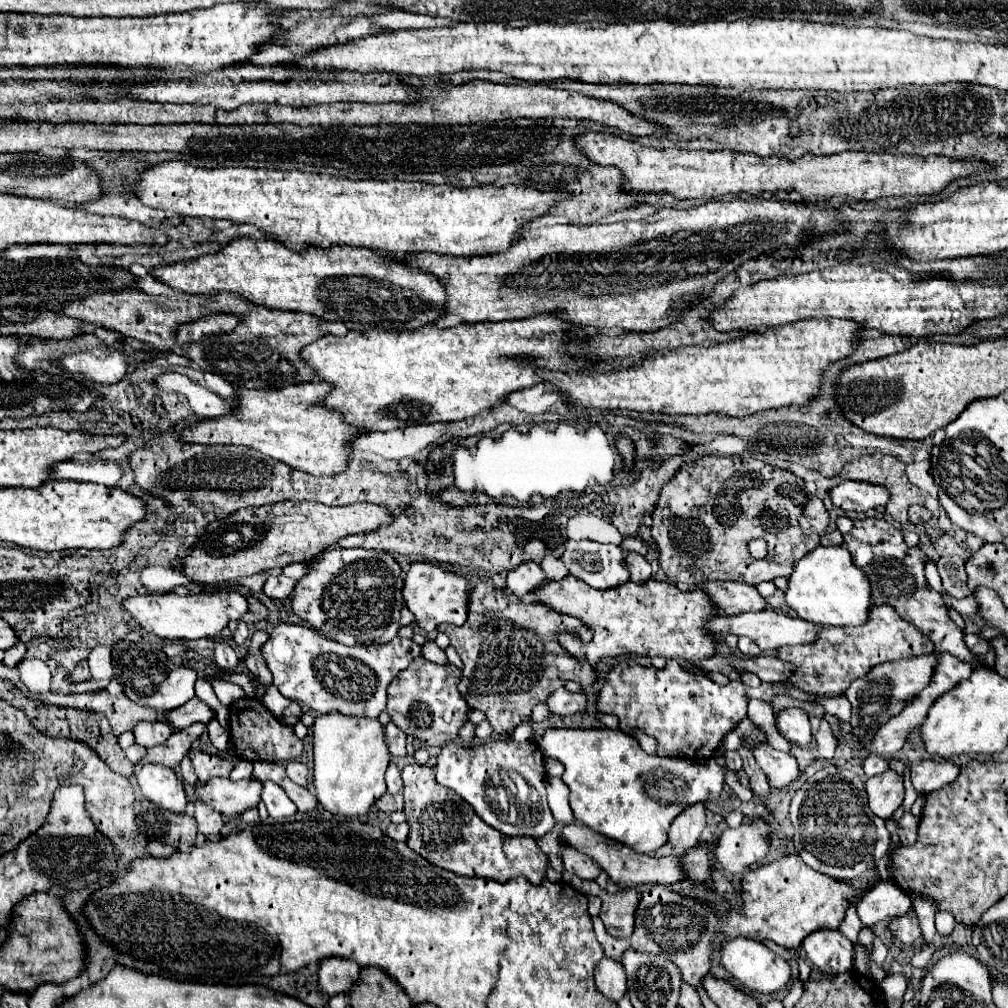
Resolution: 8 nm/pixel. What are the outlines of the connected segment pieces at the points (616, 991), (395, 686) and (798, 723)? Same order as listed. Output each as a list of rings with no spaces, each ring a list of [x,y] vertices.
[[[601,958],[599,964],[595,966],[595,984],[597,990],[613,1002],[619,1002],[619,998],[625,996],[627,986],[625,986],[625,972],[621,964],[615,964],[615,960]]]
[[[423,656],[415,658],[405,670],[401,670],[387,688],[387,712],[395,726],[399,726],[407,736],[417,734],[419,742],[429,746],[441,746],[457,740],[459,728],[467,722],[467,702],[459,696],[457,684],[461,680],[461,670],[455,664],[435,664]]]
[[[787,708],[777,714],[777,728],[781,736],[795,744],[795,746],[807,746],[811,742],[811,726],[809,716],[801,708]]]

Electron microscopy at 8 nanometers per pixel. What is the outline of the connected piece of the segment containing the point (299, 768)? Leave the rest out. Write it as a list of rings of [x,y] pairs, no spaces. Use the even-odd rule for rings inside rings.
[[[297,760],[287,762],[287,776],[299,786],[307,786],[309,784],[309,768],[303,762],[297,762]]]

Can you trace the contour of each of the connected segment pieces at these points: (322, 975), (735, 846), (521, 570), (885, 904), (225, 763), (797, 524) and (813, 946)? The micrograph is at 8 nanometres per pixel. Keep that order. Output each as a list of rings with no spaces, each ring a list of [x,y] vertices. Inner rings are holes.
[[[325,958],[319,962],[319,986],[329,996],[347,992],[351,984],[359,978],[359,964],[347,958]]]
[[[765,816],[749,818],[747,826],[727,828],[717,842],[717,862],[729,874],[741,874],[743,868],[761,862],[769,852],[771,826]]]
[[[521,562],[517,568],[513,568],[507,574],[507,588],[513,590],[513,594],[519,598],[531,594],[543,582],[545,582],[545,574],[535,562]]]
[[[881,880],[863,898],[853,898],[857,904],[857,914],[865,926],[875,926],[877,922],[903,916],[909,912],[909,894],[897,884]]]
[[[189,750],[189,758],[199,782],[207,782],[213,776],[229,776],[233,770],[233,764],[227,758],[211,756],[197,750]]]
[[[739,454],[739,456],[727,456],[727,458],[721,458],[721,456],[703,456],[699,460],[693,460],[693,462],[685,462],[675,474],[671,480],[667,480],[661,488],[661,494],[659,494],[659,502],[651,514],[653,518],[653,526],[651,526],[651,534],[653,534],[653,540],[657,542],[659,546],[659,564],[661,568],[665,570],[665,574],[673,580],[673,582],[683,582],[683,584],[699,584],[699,582],[707,582],[707,580],[733,580],[733,582],[743,582],[743,584],[759,584],[763,580],[773,580],[777,576],[789,576],[791,574],[791,568],[793,568],[793,562],[799,560],[803,554],[811,552],[813,548],[819,546],[819,536],[825,532],[825,528],[829,526],[829,514],[823,506],[823,500],[811,492],[807,492],[805,488],[805,482],[801,478],[797,478],[795,474],[787,472],[787,470],[781,470],[781,468],[775,468],[775,466],[769,466],[769,464],[763,464],[759,460],[755,460],[753,456],[749,454]],[[751,538],[763,538],[767,542],[767,556],[765,560],[755,560],[751,558],[749,550],[747,550],[747,542]]]
[[[819,930],[809,934],[801,944],[805,956],[827,974],[843,974],[851,970],[853,946],[839,930]]]

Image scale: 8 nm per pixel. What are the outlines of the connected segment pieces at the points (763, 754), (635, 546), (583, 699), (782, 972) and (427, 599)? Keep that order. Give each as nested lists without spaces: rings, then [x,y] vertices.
[[[757,744],[753,756],[771,786],[785,788],[799,776],[797,760],[789,752],[779,752],[767,744]]]
[[[625,538],[623,542],[621,542],[621,548],[623,550],[633,550],[633,552],[637,552],[637,554],[641,554],[641,556],[645,556],[647,554],[647,550],[649,550],[649,544],[647,542],[643,542],[643,540],[639,540],[639,538]]]
[[[559,688],[549,696],[547,704],[553,714],[571,716],[587,710],[587,696],[583,692],[569,692],[565,688]]]
[[[733,938],[721,944],[719,960],[723,968],[745,988],[761,992],[761,994],[773,994],[785,988],[785,984],[791,978],[791,966],[777,954],[773,954],[769,948],[765,948],[761,942],[751,938]]]
[[[413,562],[409,572],[405,574],[405,586],[403,586],[403,598],[407,608],[415,616],[415,624],[431,632],[439,624],[455,624],[461,626],[467,620],[467,596],[469,596],[467,580],[459,574],[453,574],[449,570],[443,570],[441,566],[433,566],[427,562]]]

